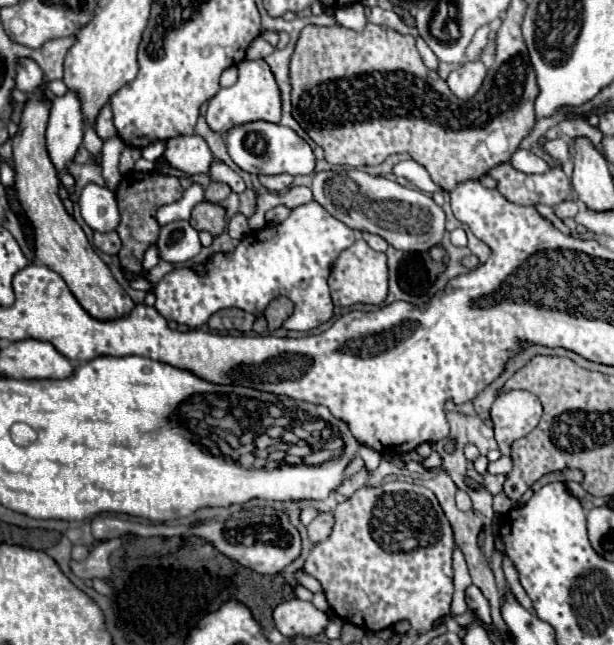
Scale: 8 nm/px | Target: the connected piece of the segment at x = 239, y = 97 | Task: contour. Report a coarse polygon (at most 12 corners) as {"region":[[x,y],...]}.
{"region":[[265,60],[237,64],[237,82],[211,98],[207,124],[227,132],[281,122],[281,92]]}

